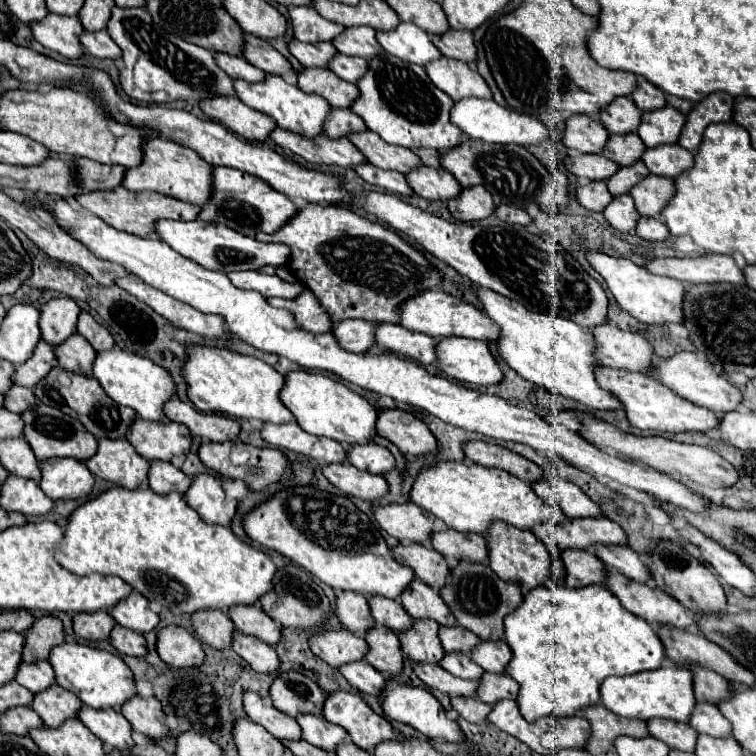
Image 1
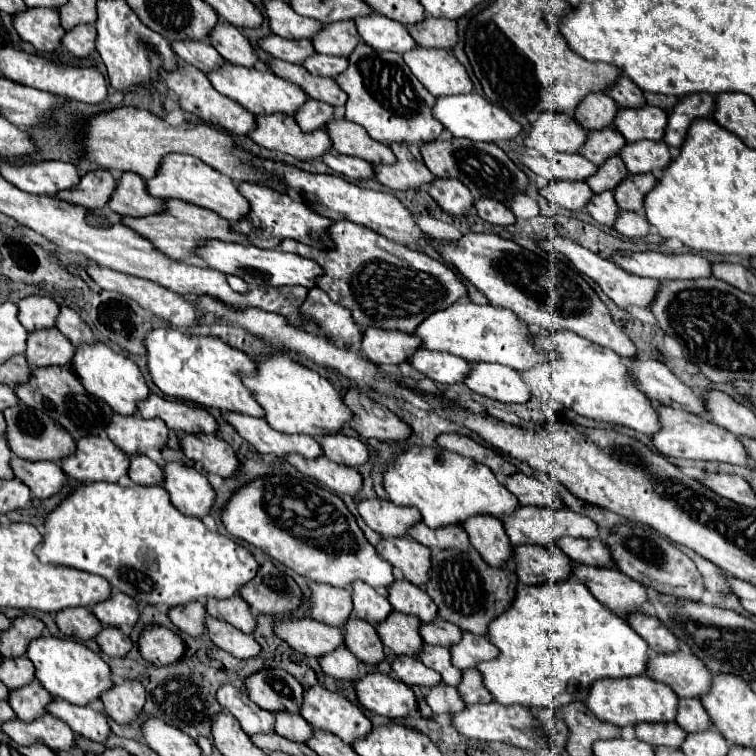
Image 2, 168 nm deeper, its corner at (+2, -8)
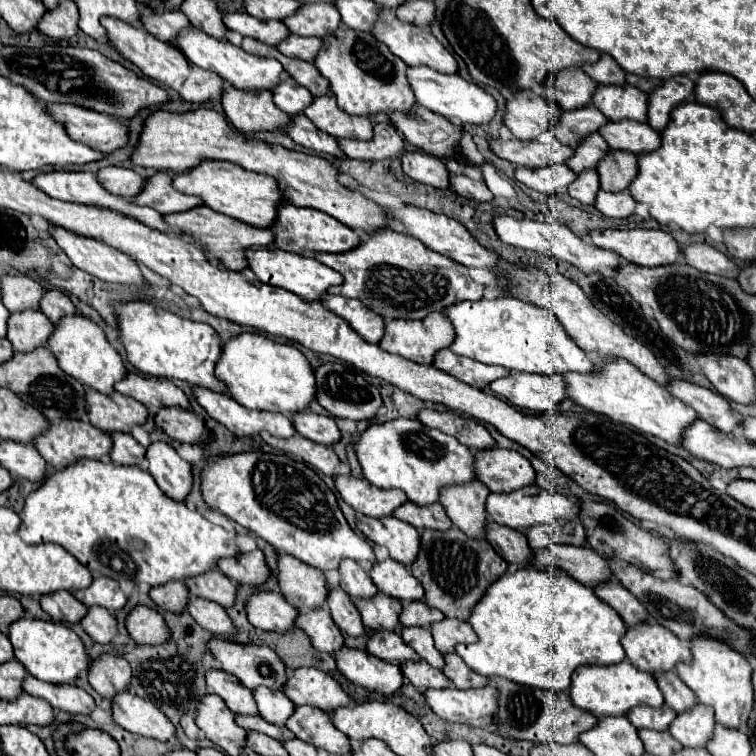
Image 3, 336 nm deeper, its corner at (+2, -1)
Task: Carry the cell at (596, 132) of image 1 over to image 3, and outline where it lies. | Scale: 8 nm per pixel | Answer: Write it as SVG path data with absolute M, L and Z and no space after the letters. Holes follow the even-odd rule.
M520 90L506 100L506 128L518 140L536 140L540 134L552 128L554 116L560 108L550 106L550 102L532 90Z

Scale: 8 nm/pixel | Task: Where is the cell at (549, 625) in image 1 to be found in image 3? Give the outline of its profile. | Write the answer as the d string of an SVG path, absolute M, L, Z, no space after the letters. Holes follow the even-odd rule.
M522 568L514 574L500 576L470 610L470 626L478 636L476 644L458 644L456 654L462 656L468 668L482 676L502 676L516 684L548 688L566 692L570 688L572 672L582 664L616 664L626 658L620 644L626 624L608 604L594 596L590 586L574 582L566 572L540 572L534 568Z

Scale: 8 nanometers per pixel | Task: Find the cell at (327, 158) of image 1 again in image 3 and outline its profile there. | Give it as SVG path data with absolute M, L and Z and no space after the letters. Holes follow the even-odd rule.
M224 84L222 108L232 126L246 134L258 130L284 130L290 122L288 114L278 110L268 90L246 94L246 90L234 90L234 86Z

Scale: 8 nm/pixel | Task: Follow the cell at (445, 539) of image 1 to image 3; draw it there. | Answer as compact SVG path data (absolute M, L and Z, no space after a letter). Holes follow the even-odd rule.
M408 500L402 506L398 506L398 510L394 510L394 516L398 520L412 524L418 532L422 532L426 528L448 530L452 526L450 518L446 516L444 508L438 502L434 506L414 506L414 502Z

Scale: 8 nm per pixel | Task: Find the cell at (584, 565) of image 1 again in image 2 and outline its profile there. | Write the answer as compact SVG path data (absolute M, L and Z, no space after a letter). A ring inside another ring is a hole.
M518 545L514 547L516 575L526 585L558 583L572 577L574 561L564 557L558 547Z

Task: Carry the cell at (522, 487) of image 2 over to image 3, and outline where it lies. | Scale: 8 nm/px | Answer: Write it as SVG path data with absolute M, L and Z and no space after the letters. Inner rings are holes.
M504 448L474 452L474 474L490 492L512 492L534 484L534 470L522 454Z

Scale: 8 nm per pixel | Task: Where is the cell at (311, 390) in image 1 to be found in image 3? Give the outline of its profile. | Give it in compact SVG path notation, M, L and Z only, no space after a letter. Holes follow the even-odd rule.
M242 332L224 342L214 374L220 382L224 382L224 392L230 398L252 410L270 410L292 416L306 410L316 398L314 372L304 354L290 344L274 342L262 334Z

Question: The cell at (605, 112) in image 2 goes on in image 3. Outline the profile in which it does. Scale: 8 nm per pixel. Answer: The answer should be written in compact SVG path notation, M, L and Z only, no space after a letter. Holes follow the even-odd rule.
M574 68L562 70L558 78L550 78L550 82L544 82L544 88L550 102L560 106L562 110L574 110L592 104L592 94L598 84L586 72Z

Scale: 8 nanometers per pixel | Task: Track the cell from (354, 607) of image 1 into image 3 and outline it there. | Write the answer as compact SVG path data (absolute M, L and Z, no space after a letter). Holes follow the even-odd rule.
M278 554L278 586L282 596L302 610L320 608L326 600L326 578L318 568L312 568L290 554Z

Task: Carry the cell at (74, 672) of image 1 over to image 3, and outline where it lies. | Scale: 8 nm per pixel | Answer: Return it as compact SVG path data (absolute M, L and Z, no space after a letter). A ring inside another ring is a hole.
M22 616L10 624L8 638L10 644L14 646L16 660L26 668L28 674L32 674L38 680L52 684L66 684L74 682L80 670L88 670L90 660L86 656L82 640L68 626L62 626L60 622Z

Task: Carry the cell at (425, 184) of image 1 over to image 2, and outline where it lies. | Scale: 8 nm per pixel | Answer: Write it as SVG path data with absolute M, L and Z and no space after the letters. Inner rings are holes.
M390 145L390 149L396 155L394 165L376 165L376 179L390 187L392 191L416 191L426 189L430 183L434 183L436 175L426 169L424 163L416 161L414 155L408 151L406 145Z

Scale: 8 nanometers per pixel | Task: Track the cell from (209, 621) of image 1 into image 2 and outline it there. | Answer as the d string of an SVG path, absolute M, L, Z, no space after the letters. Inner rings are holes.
M188 603L188 605L182 605L182 607L174 607L170 609L168 613L170 621L186 635L192 635L192 637L202 637L206 635L206 605L204 603Z

